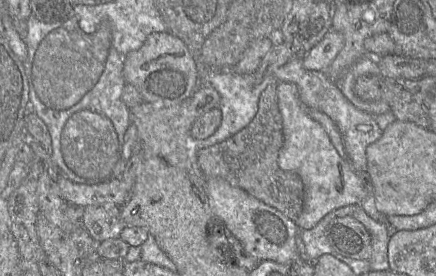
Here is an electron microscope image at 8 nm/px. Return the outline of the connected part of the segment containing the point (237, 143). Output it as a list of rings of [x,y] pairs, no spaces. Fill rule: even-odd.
[[[278,82],[270,83],[261,93],[258,111],[248,126],[221,143],[199,149],[196,161],[206,179],[222,178],[296,221],[303,210],[304,184],[298,174],[284,171],[278,165],[279,152],[284,142]]]

